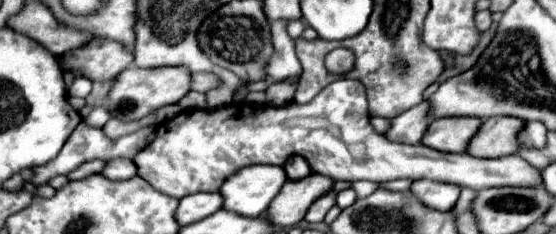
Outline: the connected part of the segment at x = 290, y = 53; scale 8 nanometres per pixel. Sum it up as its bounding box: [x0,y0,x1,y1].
[266,22,302,82]

